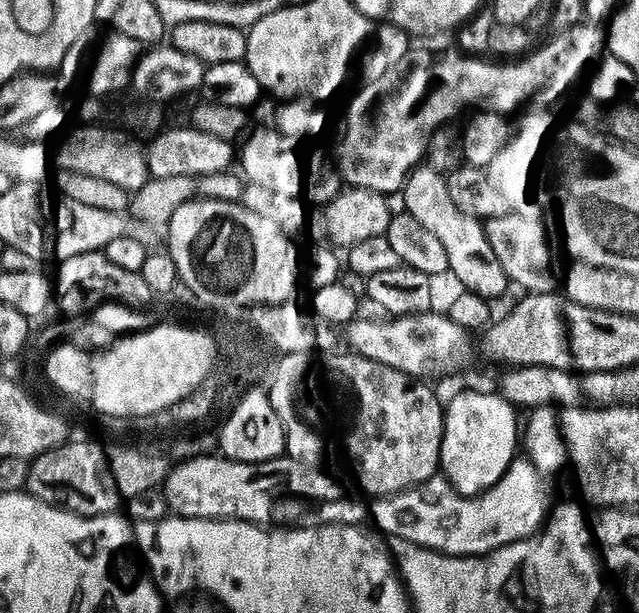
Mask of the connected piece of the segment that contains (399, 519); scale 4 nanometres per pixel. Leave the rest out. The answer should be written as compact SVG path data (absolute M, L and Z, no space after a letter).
M526 457L513 459L508 471L490 489L481 495L462 496L450 485L443 474L437 473L425 483L410 487L407 491L396 491L392 495L373 498L370 503L370 519L373 519L375 530L390 536L416 543L419 547L428 547L441 555L484 555L498 549L504 543L513 543L519 539L528 539L543 528L549 514L550 502L544 492L545 480L536 466Z

